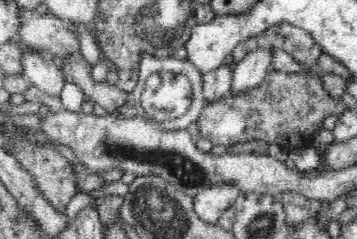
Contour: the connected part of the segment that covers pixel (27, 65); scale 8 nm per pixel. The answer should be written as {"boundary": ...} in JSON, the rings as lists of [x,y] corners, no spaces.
{"boundary":[[[21,45],[22,74],[45,95],[59,96],[66,79],[63,69],[55,66],[51,60],[43,59],[39,53]]]}

